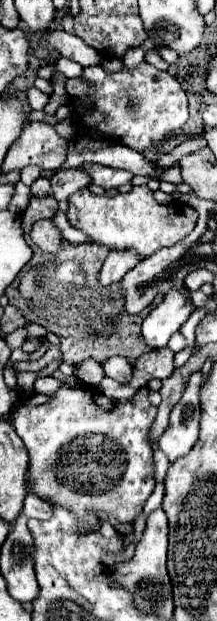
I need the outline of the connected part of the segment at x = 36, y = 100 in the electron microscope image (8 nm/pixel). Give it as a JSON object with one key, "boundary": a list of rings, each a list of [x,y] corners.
{"boundary":[[[28,89],[28,91],[26,91],[26,99],[28,99],[28,105],[30,105],[34,111],[44,109],[44,105],[48,103],[48,95],[44,95],[44,93],[38,91],[38,89]]]}

